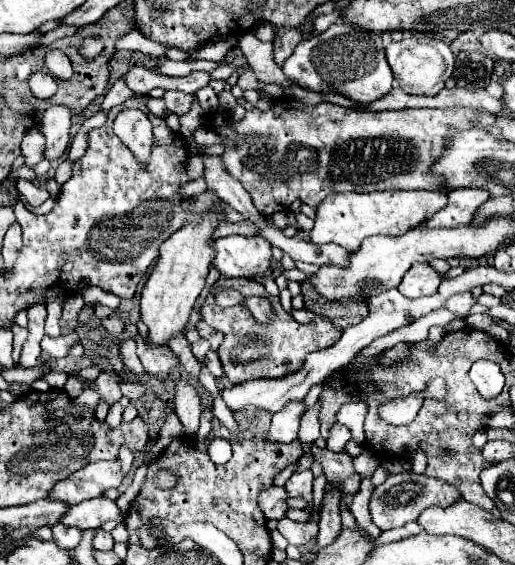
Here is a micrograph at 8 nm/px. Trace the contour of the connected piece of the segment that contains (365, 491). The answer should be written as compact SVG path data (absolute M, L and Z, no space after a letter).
M363 480L361 490L359 490L359 494L353 498L353 504L349 506L349 510L351 514L355 516L355 520L357 520L359 526L363 528L369 536L378 538L382 531L372 523L368 507L371 490L373 490L371 480Z

